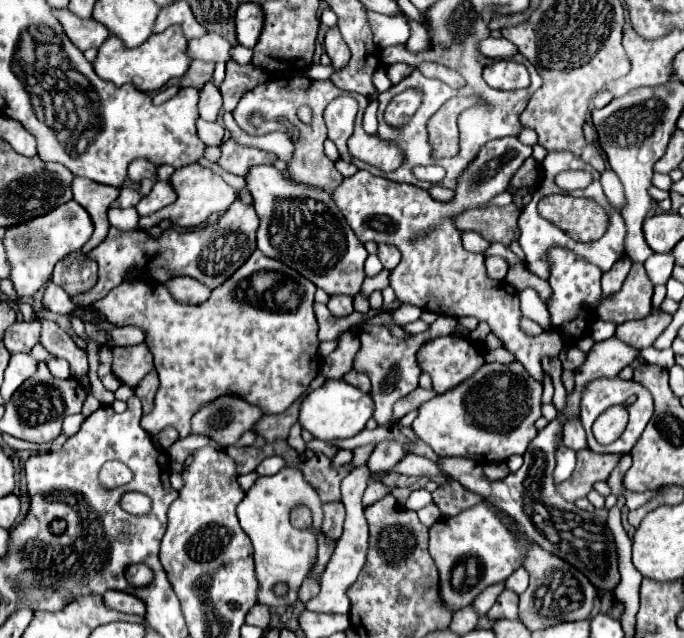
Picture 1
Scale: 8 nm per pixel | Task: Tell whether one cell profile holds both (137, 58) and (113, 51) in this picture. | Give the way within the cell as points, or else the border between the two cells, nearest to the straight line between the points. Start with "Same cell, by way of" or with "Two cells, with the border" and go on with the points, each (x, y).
Same cell, by way of (125, 56)

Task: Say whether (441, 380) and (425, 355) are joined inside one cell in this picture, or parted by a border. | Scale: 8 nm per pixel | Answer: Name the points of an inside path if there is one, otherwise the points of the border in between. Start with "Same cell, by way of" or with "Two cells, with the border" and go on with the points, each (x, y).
Same cell, by way of (439, 363)

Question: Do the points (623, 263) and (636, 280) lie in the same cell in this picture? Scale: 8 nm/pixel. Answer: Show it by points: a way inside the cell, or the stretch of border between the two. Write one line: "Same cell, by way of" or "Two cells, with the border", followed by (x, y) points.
Two cells, with the border (601, 299), (620, 290), (633, 263)

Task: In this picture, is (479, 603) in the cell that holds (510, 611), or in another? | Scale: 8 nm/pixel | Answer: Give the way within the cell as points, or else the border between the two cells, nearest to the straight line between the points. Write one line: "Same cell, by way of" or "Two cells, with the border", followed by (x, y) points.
Two cells, with the border (486, 616), (487, 611), (490, 610), (490, 608), (492, 608), (492, 606), (496, 603), (498, 596), (505, 589)

